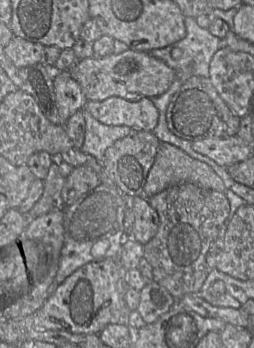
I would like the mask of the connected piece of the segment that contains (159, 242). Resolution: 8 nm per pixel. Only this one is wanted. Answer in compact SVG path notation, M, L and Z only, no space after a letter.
M180 183L151 196L148 198L148 202L157 211L160 219L158 232L143 245L144 257L153 268L153 280L167 289L175 299L179 299L185 294L199 294L210 271L206 255L230 215L230 203L225 193L201 188L193 183Z

